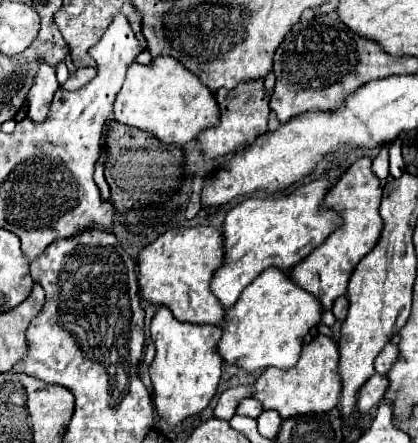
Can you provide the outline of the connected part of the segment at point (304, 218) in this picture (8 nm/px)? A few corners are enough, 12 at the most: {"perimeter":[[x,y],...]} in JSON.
{"perimeter":[[340,169],[222,223],[210,291],[230,309],[264,269],[292,269],[340,227]]}

